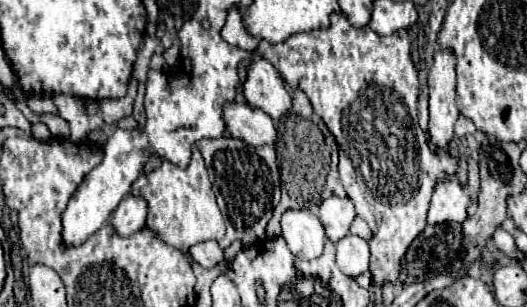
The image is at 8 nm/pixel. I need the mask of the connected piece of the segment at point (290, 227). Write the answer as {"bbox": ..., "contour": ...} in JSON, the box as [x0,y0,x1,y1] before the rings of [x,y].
{"bbox":[280,210,326,258],"contour":[[[286,210],[280,220],[282,238],[298,258],[318,258],[324,250],[326,232],[320,218],[310,210]]]}

